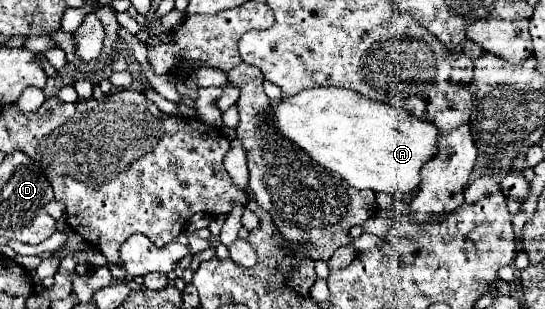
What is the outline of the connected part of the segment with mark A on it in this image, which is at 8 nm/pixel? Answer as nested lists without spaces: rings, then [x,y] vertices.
[[[316,87],[274,103],[272,123],[278,133],[308,151],[328,171],[344,177],[354,189],[406,195],[420,187],[420,171],[436,155],[438,129],[394,105],[368,101],[354,91]]]

